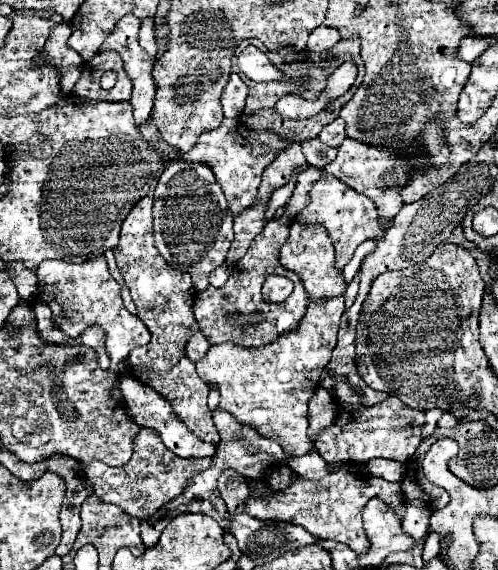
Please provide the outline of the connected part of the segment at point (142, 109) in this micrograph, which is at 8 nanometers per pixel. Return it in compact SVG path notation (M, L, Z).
M123 16L119 20L119 24L115 26L115 30L109 34L109 38L105 40L105 44L101 46L101 52L107 52L107 50L115 50L121 54L121 58L125 60L125 72L127 76L131 78L133 82L133 96L131 96L131 104L133 104L133 114L135 114L135 122L137 126L141 126L149 114L151 114L151 108L153 108L153 100L155 100L155 84L153 84L153 64L155 60L139 46L137 42L137 34L139 34L139 26L141 26L141 20L135 18L135 16Z

